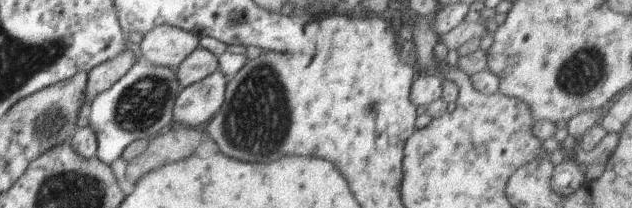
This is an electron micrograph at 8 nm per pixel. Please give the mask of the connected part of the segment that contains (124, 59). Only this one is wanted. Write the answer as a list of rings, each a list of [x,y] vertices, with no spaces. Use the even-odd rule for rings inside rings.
[[[125,48],[120,54],[108,59],[106,62],[96,65],[88,73],[88,82],[85,89],[84,106],[82,113],[86,113],[86,107],[99,94],[117,83],[140,60],[135,56],[131,48]]]

